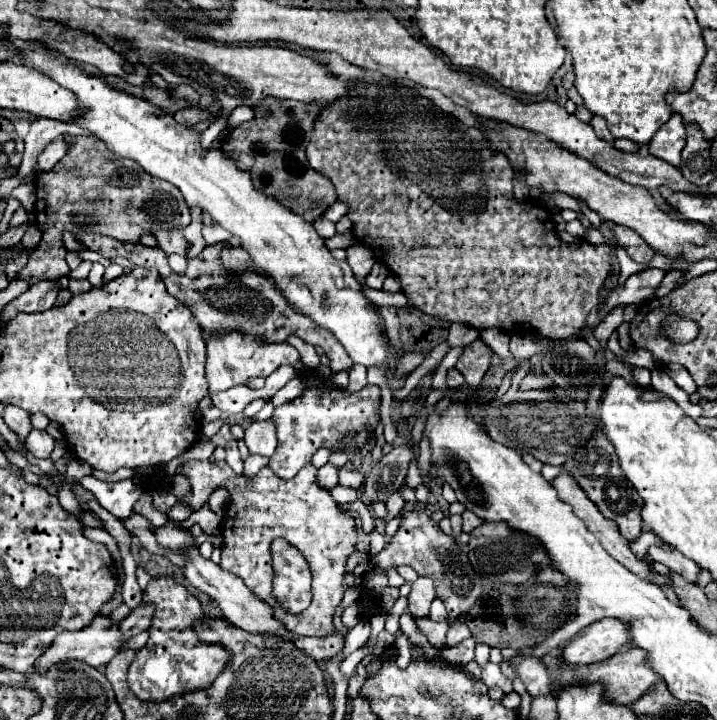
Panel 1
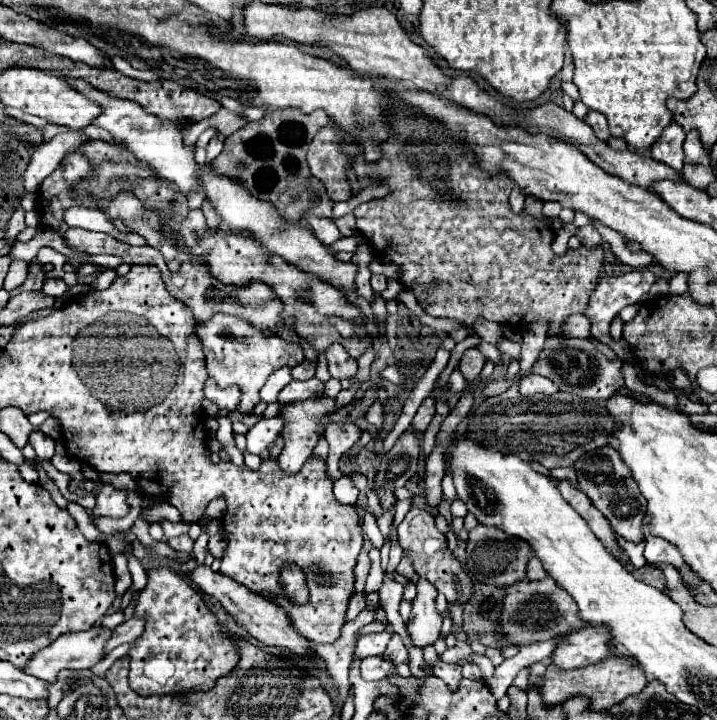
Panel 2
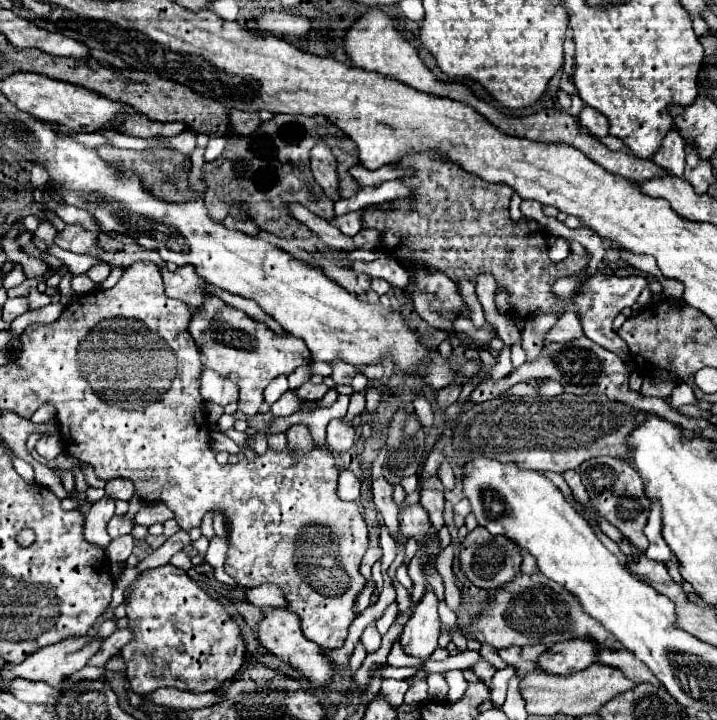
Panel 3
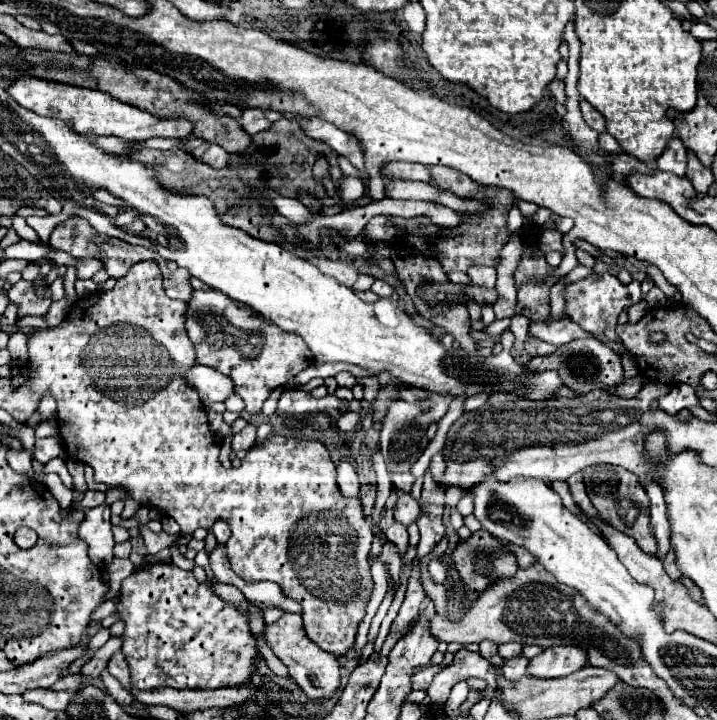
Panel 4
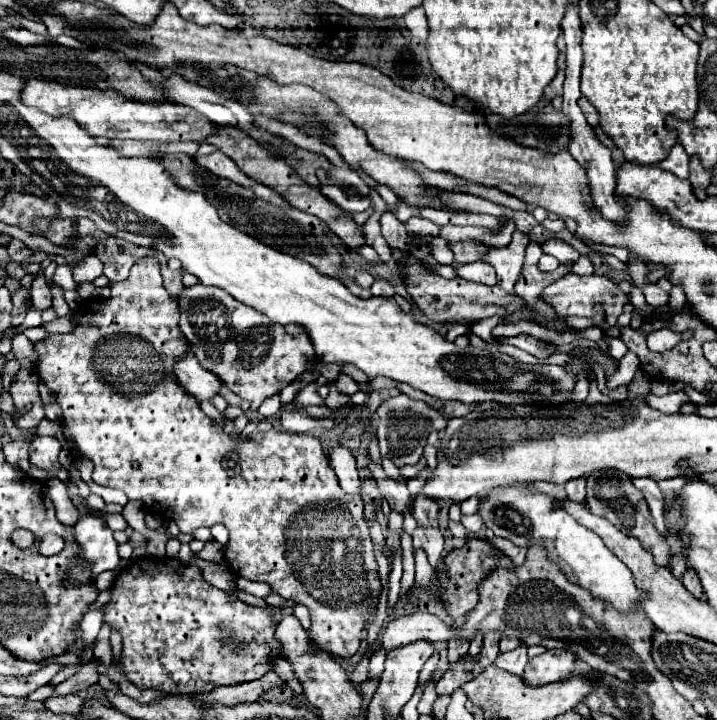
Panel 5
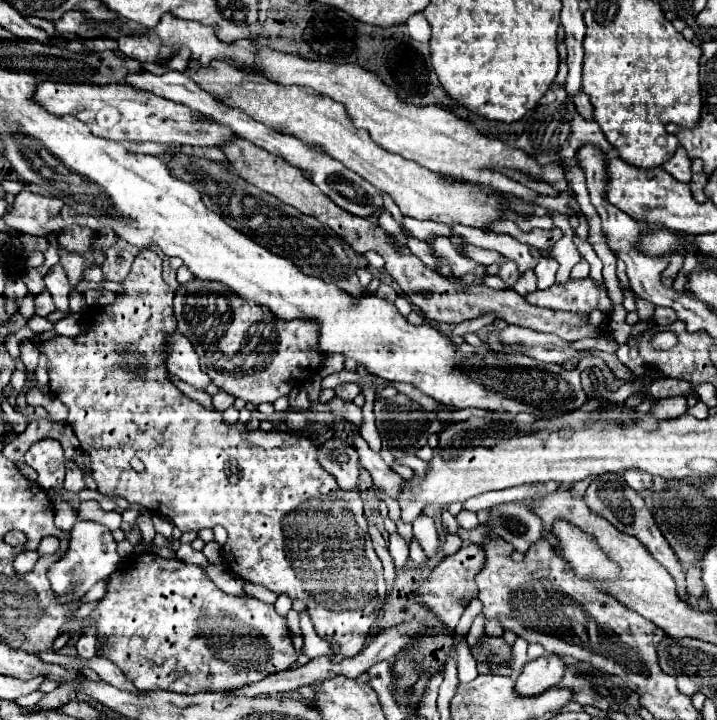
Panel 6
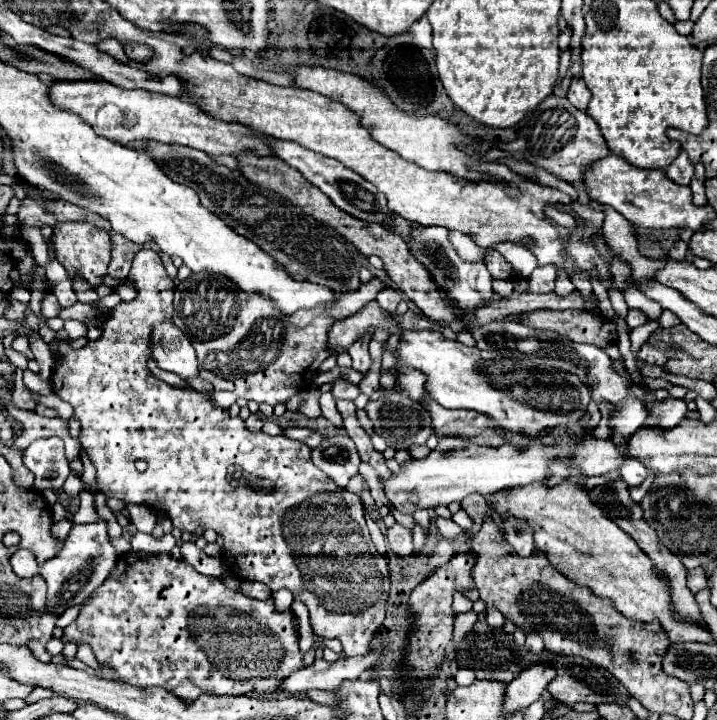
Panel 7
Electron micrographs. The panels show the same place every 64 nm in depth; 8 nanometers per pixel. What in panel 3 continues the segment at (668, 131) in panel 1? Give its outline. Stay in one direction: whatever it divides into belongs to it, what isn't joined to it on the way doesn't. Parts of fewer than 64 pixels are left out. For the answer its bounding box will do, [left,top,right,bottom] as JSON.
[652,128,684,176]

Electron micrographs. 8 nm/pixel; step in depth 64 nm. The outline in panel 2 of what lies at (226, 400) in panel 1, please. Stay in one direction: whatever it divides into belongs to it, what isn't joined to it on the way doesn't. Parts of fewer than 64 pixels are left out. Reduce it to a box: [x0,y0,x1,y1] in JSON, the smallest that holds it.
[204,378,240,412]

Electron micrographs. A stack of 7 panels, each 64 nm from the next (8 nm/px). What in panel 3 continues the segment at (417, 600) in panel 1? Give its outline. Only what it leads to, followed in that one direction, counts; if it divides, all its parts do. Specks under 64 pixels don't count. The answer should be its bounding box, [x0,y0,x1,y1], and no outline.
[400,584,440,660]

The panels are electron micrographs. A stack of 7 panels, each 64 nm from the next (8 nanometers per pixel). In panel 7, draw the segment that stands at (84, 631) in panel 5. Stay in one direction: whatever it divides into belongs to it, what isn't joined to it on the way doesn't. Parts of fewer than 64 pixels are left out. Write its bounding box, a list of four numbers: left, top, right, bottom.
[76,644,101,677]

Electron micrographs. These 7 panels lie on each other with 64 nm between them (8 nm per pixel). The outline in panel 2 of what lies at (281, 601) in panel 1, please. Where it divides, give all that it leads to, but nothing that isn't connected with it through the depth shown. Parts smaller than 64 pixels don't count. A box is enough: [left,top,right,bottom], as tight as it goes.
[280,562,308,606]

